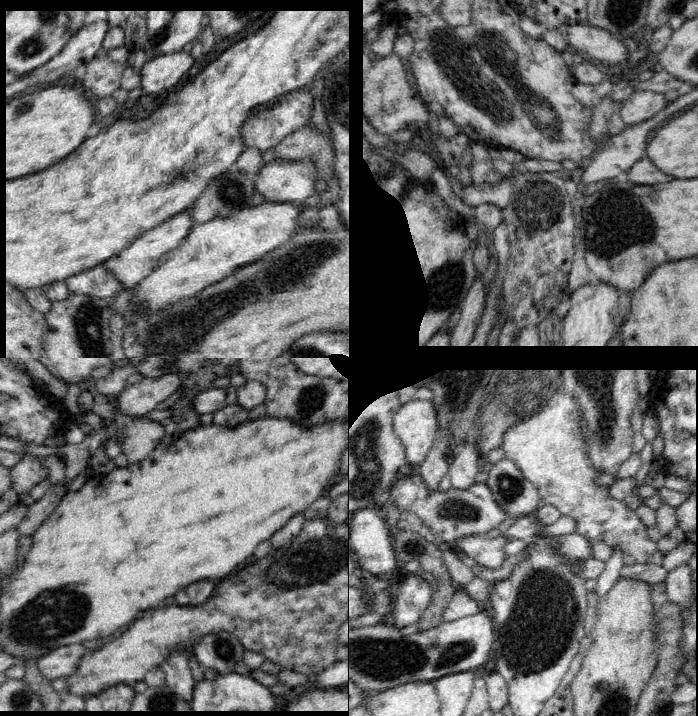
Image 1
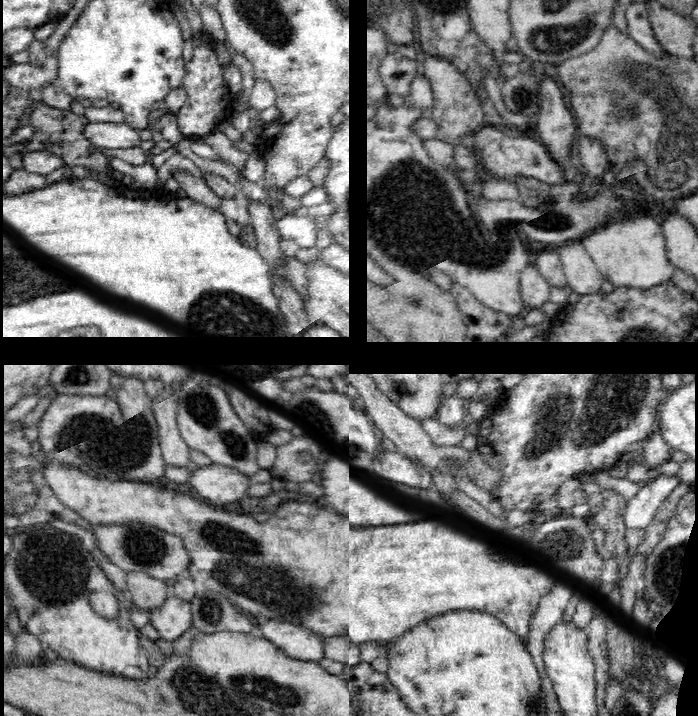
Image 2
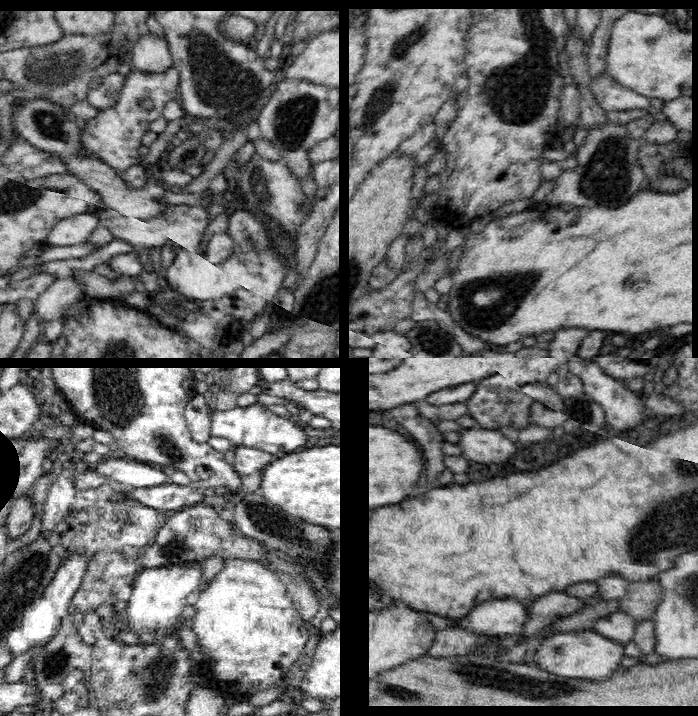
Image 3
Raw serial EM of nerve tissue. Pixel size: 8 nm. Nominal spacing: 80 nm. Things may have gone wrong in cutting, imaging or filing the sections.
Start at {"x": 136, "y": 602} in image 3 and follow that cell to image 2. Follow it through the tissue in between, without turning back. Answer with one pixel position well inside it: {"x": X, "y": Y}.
{"x": 572, "y": 671}

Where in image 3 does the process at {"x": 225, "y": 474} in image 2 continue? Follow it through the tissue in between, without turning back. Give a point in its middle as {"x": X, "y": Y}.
{"x": 491, "y": 446}

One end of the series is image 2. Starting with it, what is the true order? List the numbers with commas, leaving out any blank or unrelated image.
2, 1, 3

